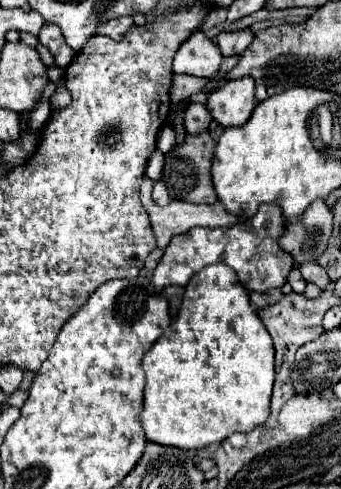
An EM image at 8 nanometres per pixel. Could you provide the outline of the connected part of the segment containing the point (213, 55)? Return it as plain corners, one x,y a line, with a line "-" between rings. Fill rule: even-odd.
194,32
174,56
174,72
212,78
222,64
224,56
216,42
208,40
202,32

